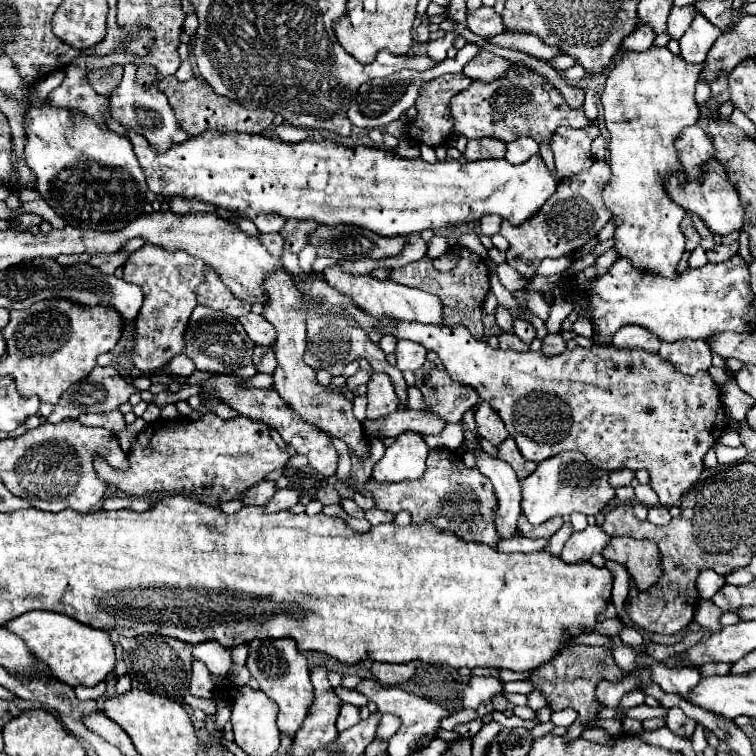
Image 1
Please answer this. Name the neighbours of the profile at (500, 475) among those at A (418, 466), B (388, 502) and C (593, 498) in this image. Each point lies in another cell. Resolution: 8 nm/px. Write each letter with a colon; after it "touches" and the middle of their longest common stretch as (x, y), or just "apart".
A: apart
B: touches (496, 499)
C: touches (520, 497)

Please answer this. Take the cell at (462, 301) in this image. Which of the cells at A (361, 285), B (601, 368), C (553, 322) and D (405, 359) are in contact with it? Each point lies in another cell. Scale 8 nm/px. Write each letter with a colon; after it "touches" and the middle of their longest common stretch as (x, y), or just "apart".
A: touches (422, 290)
B: touches (465, 328)
C: apart
D: apart

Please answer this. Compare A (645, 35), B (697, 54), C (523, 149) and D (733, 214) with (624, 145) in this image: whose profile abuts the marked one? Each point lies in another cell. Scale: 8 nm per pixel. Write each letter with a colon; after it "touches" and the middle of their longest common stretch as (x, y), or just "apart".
A: touches (636, 50)
B: touches (689, 62)
C: apart
D: touches (679, 185)

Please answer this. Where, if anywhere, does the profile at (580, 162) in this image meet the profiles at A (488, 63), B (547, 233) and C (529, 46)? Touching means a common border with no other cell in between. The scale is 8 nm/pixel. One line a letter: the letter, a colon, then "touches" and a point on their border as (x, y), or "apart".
A: apart
B: touches (579, 172)
C: apart

